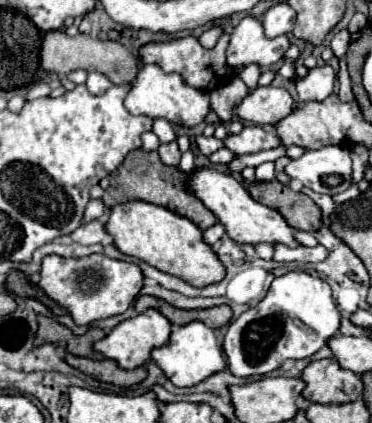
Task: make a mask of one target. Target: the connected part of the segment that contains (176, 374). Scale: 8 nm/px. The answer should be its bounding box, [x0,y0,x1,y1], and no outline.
[151,321,227,387]

